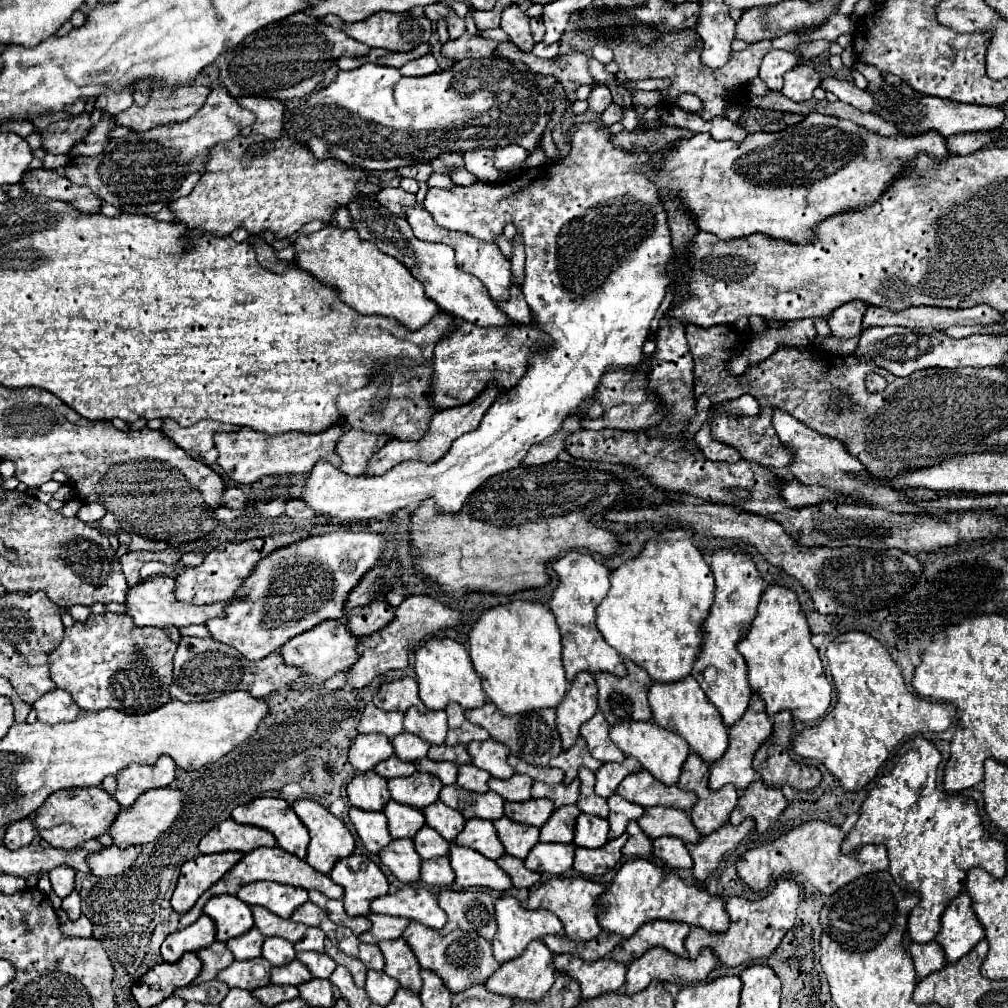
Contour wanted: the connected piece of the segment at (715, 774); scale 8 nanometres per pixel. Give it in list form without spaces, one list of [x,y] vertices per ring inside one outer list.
[[[752,694],[750,706],[746,710],[746,714],[728,728],[728,736],[730,736],[730,746],[726,750],[726,754],[720,758],[720,762],[712,764],[710,768],[710,788],[712,790],[720,790],[726,784],[734,784],[740,792],[746,790],[752,782],[754,782],[754,768],[752,768],[752,760],[756,750],[762,746],[762,742],[772,734],[772,720],[768,718],[768,714],[764,714],[764,700],[758,694]]]

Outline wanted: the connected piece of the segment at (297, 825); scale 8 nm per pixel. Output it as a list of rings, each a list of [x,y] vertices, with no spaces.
[[[256,798],[232,812],[238,824],[258,826],[276,836],[278,846],[298,858],[306,858],[308,828],[294,814],[292,806],[282,798]]]

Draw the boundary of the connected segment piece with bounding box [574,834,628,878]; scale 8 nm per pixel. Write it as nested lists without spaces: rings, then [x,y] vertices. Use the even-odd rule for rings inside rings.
[[[622,834],[616,840],[606,842],[600,850],[584,850],[576,848],[576,858],[574,858],[574,868],[586,876],[586,878],[596,878],[608,874],[622,858],[622,846],[626,844],[628,834]]]

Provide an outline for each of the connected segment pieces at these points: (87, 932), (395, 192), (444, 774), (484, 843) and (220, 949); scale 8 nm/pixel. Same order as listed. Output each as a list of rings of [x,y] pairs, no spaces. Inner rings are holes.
[[[80,916],[76,922],[64,922],[60,926],[60,932],[64,936],[84,936],[84,938],[90,938],[92,936],[92,924],[86,916]]]
[[[384,188],[378,192],[376,200],[400,218],[404,218],[406,208],[420,208],[422,206],[422,202],[416,200],[416,194],[404,192],[402,188]]]
[[[422,758],[420,762],[416,762],[416,770],[440,778],[442,784],[456,784],[458,766],[452,762],[432,762],[428,758]]]
[[[480,818],[466,820],[466,826],[458,834],[454,844],[472,848],[472,850],[484,854],[490,860],[498,860],[498,858],[504,856],[504,846],[498,840],[494,824],[488,822],[488,820],[480,820]]]
[[[214,942],[212,946],[198,950],[198,958],[202,960],[202,972],[192,984],[204,984],[208,980],[214,980],[220,970],[228,968],[234,962],[234,958],[228,952],[224,942]]]

